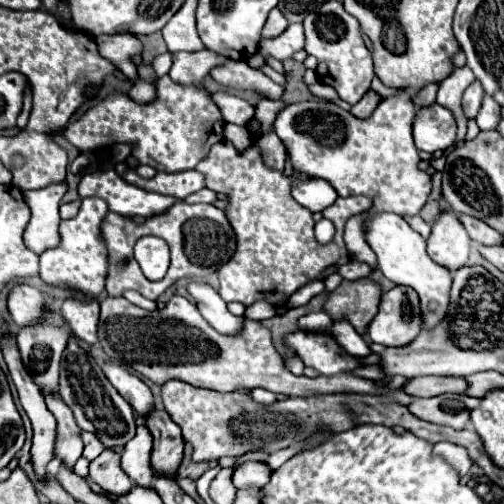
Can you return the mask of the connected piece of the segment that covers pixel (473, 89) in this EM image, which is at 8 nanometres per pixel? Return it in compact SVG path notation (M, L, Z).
M476 79L466 91L464 91L464 97L462 97L462 107L464 107L464 113L468 119L474 119L478 115L478 109L482 105L482 97L484 97L484 89L480 85L480 81Z

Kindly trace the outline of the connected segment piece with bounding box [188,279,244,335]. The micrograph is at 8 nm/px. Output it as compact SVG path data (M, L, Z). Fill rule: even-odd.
M192 279L192 283L188 285L188 291L196 299L198 311L202 313L202 317L218 333L222 333L222 335L242 333L242 329L244 329L244 317L236 317L234 313L230 313L228 307L226 307L226 303L222 301L222 297L206 281Z

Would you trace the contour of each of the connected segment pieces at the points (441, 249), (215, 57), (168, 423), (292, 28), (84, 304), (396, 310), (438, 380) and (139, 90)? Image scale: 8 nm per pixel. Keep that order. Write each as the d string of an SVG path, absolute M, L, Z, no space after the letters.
M452 209L442 211L434 225L432 233L428 237L428 255L448 269L458 269L468 263L468 251L470 251L472 239L468 237L466 229L460 225L458 215Z
M208 49L196 51L196 53L174 53L174 63L170 69L172 81L180 85L194 85L194 87L204 87L202 81L204 77L218 65L224 65L224 57L218 53L212 53Z
M156 407L156 411L152 411L146 417L146 427L150 429L154 437L154 449L152 449L152 459L150 459L154 475L160 477L160 473L164 473L164 477L174 479L176 469L180 467L182 449L184 449L180 427L160 407Z
M292 23L292 25L288 25L288 29L280 37L262 39L258 51L264 57L270 55L274 59L286 61L300 49L304 49L304 27L302 27L302 23Z
M66 299L60 307L60 315L68 323L68 327L74 331L74 335L86 343L96 343L96 327L98 327L98 313L100 307L96 299L92 301L78 301L78 299Z
M392 287L380 299L378 315L372 319L368 335L374 343L398 347L410 343L420 333L418 295L410 287Z
M416 377L404 385L406 393L414 397L436 397L442 393L464 393L468 389L468 381L464 377Z
M138 78L129 91L129 96L140 104L147 104L155 99L156 88L153 84Z

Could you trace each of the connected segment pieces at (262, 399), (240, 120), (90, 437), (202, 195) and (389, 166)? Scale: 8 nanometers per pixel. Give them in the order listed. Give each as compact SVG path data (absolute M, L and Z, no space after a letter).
M252 389L252 391L250 391L250 397L252 397L252 401L256 401L256 403L260 403L260 405L272 405L272 403L278 401L276 393L264 391L264 389Z
M214 93L212 99L216 101L218 109L222 111L224 121L246 127L254 117L254 107L248 101L240 99L240 97L234 97L230 93Z
M82 431L82 441L84 441L84 457L90 461L104 451L104 445L98 441L98 437L94 433Z
M200 189L184 199L184 203L216 203L216 193L210 189Z
M398 89L396 95L382 99L368 119L358 119L338 105L294 103L274 123L274 133L290 153L294 169L326 179L340 197L366 195L372 199L372 207L352 217L344 231L344 242L352 259L372 267L376 267L376 255L368 241L364 241L364 217L376 213L418 215L432 189L430 175L418 167L422 159L412 139L414 115L416 107L410 89Z

